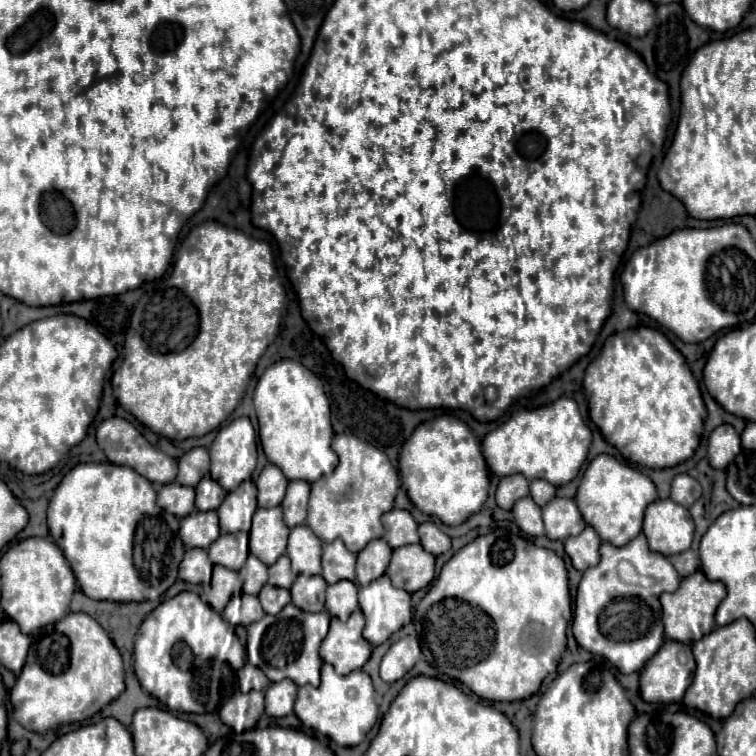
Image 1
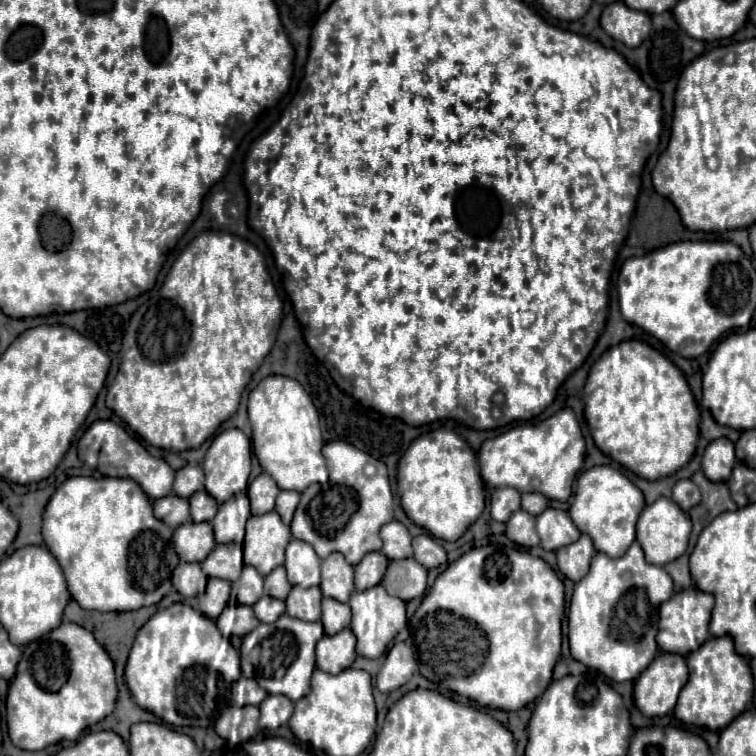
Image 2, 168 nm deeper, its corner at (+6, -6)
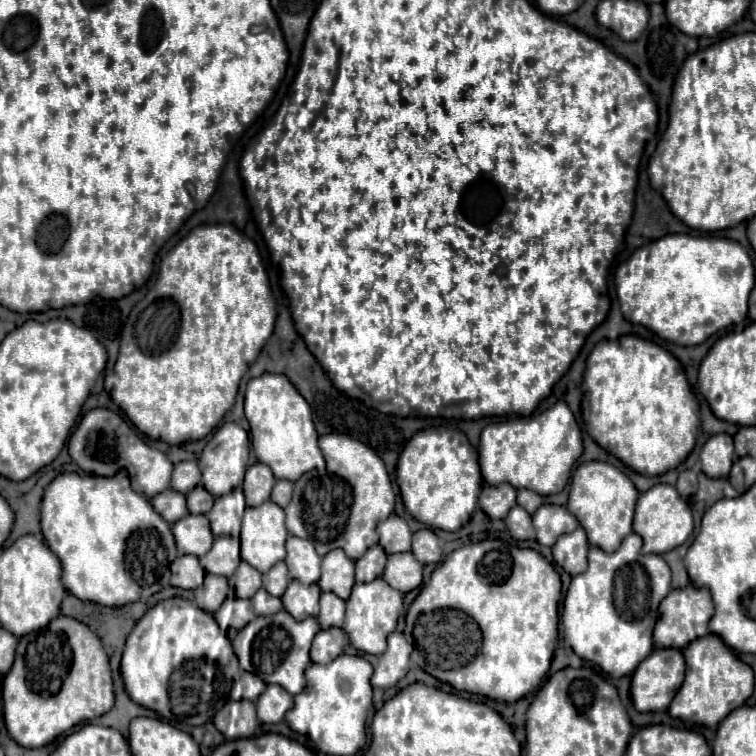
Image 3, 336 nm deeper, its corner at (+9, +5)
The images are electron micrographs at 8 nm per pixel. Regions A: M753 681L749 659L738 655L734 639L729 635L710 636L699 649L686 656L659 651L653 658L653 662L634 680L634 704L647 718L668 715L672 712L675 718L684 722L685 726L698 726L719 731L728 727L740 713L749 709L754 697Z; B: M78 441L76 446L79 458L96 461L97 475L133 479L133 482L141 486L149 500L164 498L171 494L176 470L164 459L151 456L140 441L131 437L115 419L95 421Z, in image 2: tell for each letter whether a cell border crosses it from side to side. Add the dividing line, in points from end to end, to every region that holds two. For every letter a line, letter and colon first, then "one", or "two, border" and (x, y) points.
A: two, border (686, 656), (685, 661), (689, 675), (676, 698), (673, 712)
B: one

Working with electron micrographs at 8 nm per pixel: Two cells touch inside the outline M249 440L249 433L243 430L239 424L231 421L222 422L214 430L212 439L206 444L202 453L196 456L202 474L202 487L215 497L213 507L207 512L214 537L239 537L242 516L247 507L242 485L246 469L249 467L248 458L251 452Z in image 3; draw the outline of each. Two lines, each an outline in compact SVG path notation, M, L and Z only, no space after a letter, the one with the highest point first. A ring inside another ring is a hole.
M226 421L219 424L214 430L214 435L210 442L206 444L199 456L196 456L198 467L202 474L201 484L206 491L214 497L225 496L233 492L234 488L243 485L245 472L249 467L249 454L251 452L251 442L249 433L243 430L239 424Z
M242 486L234 488L233 492L225 496L215 497L213 507L207 512L213 536L233 536L238 538L242 516L246 507Z

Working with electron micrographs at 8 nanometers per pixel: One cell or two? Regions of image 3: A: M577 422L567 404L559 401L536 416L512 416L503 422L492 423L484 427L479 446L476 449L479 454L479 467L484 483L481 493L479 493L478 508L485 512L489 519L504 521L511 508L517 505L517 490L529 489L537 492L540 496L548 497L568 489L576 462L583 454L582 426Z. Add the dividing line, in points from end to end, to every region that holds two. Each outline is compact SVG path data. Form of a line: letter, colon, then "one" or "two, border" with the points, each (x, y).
A: two, border (484, 484), (508, 483), (516, 491)

